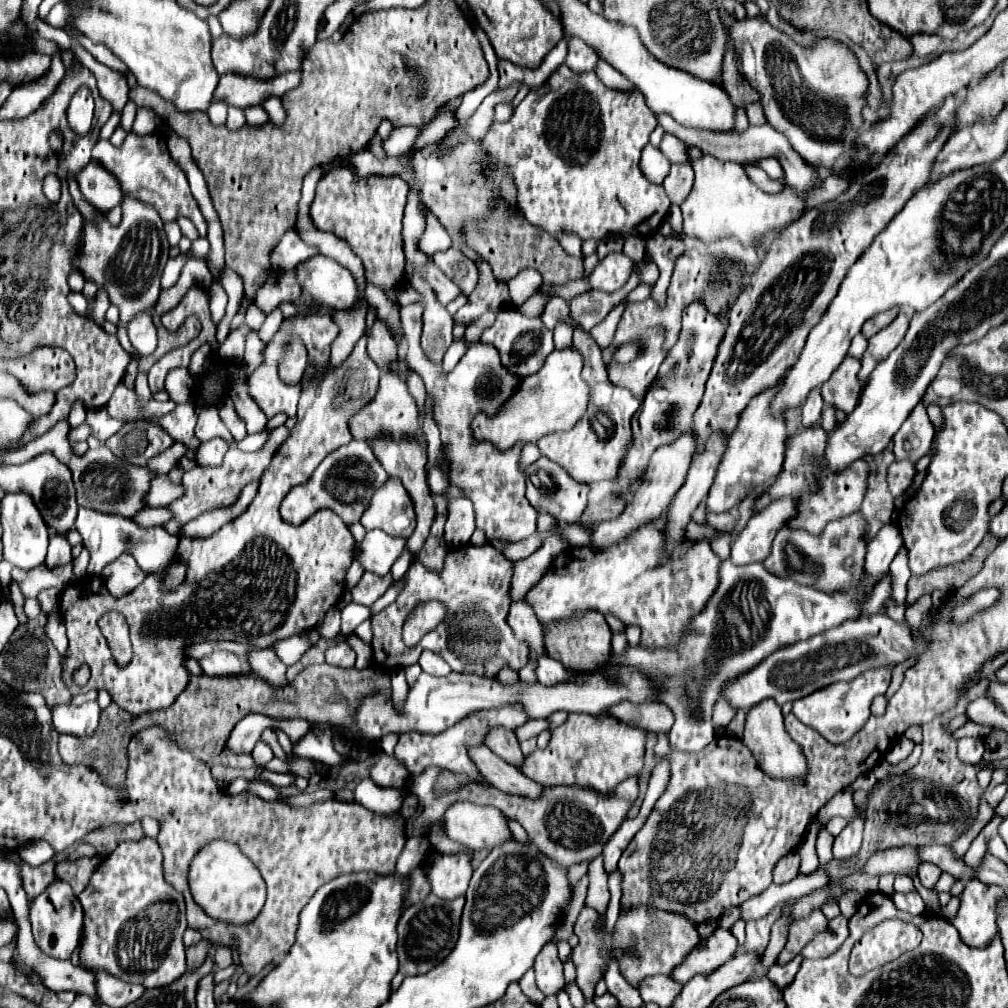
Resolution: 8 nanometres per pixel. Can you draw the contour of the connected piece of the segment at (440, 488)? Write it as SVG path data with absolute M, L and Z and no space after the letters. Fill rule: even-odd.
M437 466L429 468L429 488L433 494L445 494L445 476L437 470Z

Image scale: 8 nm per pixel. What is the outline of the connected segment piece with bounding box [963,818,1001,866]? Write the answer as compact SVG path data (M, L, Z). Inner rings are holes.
M993 818L993 820L979 832L979 836L971 842L971 846L969 846L969 850L967 850L965 858L963 858L963 862L965 862L967 866L977 866L977 864L981 862L981 858L983 858L985 852L987 852L987 838L993 836L993 834L997 834L999 822L1001 822L1001 818Z

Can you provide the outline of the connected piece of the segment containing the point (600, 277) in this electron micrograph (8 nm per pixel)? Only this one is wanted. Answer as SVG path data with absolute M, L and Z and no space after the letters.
M611 252L593 268L593 272L589 274L589 284L593 286L593 290L615 292L629 280L631 268L633 268L631 258L627 258L625 254Z

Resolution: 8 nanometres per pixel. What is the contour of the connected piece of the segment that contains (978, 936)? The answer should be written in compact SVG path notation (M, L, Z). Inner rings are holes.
M975 878L965 882L959 912L951 922L965 944L983 948L993 940L993 936L999 932L995 922L995 904L1003 896L1005 890L1001 886L989 886Z

